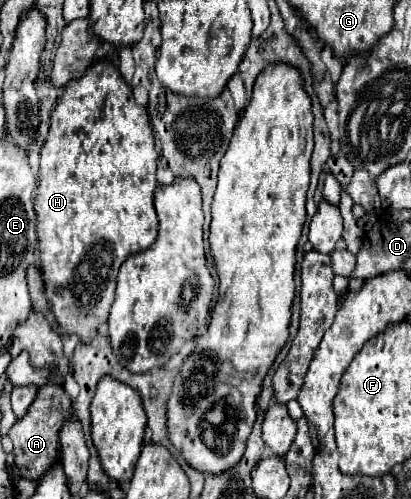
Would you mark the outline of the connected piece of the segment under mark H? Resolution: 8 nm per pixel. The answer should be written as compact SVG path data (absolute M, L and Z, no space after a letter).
M94 60L86 76L66 84L60 102L50 114L50 132L40 152L40 178L34 198L46 298L56 322L66 332L78 334L82 342L90 340L90 332L108 318L120 264L128 256L150 248L156 240L158 220L152 204L158 188L156 168L158 152L146 106L134 102L132 86L126 84L114 60Z

